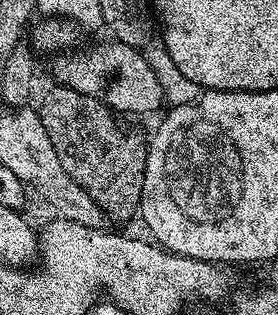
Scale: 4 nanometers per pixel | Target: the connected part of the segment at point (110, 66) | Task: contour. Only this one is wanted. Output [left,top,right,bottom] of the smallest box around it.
[51,41,166,115]

